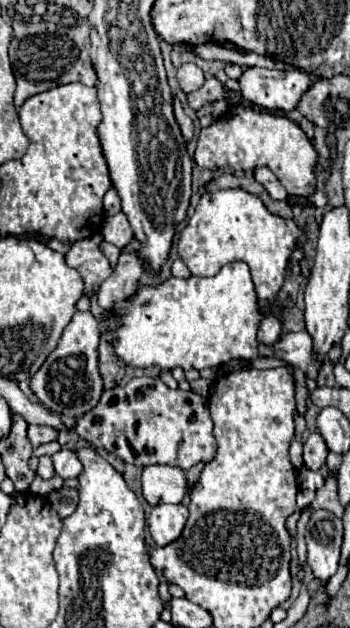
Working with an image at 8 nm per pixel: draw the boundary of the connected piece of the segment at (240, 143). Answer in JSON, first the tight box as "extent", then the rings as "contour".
{"extent":[195,105,317,197],"contour":[[[233,105],[219,119],[215,119],[209,127],[201,129],[195,163],[201,169],[241,169],[253,173],[257,167],[269,167],[275,177],[283,183],[289,195],[293,197],[311,197],[315,193],[315,163],[317,151],[313,149],[307,135],[301,127],[287,117],[275,117],[269,113],[255,111],[251,107]]]}

